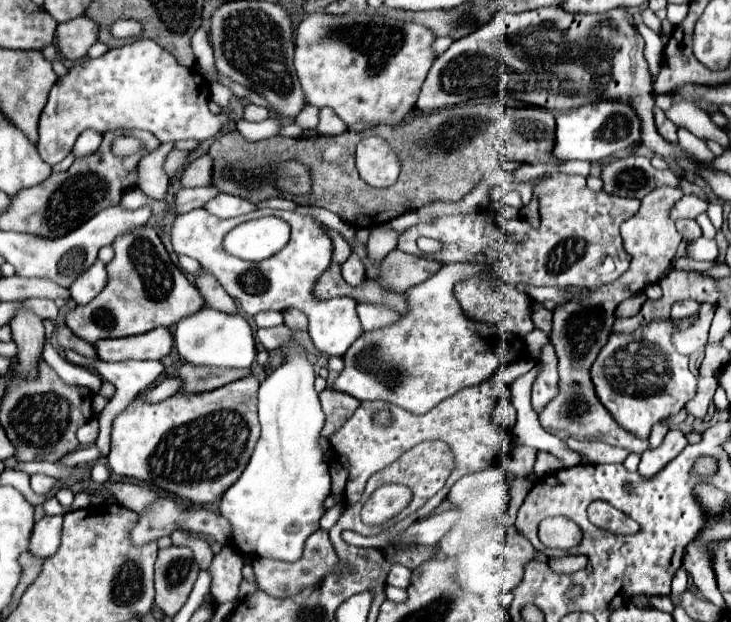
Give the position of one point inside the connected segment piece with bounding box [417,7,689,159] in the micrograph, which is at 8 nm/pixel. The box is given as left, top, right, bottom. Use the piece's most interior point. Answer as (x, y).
(513, 54)

